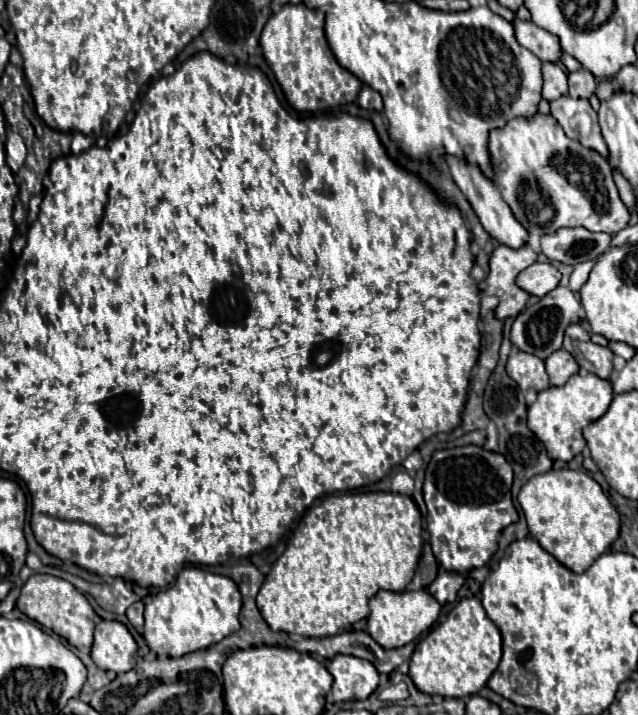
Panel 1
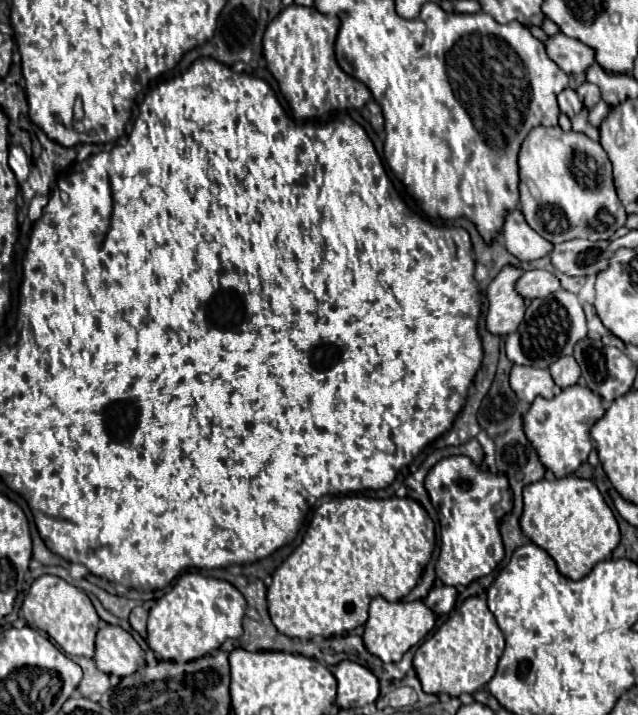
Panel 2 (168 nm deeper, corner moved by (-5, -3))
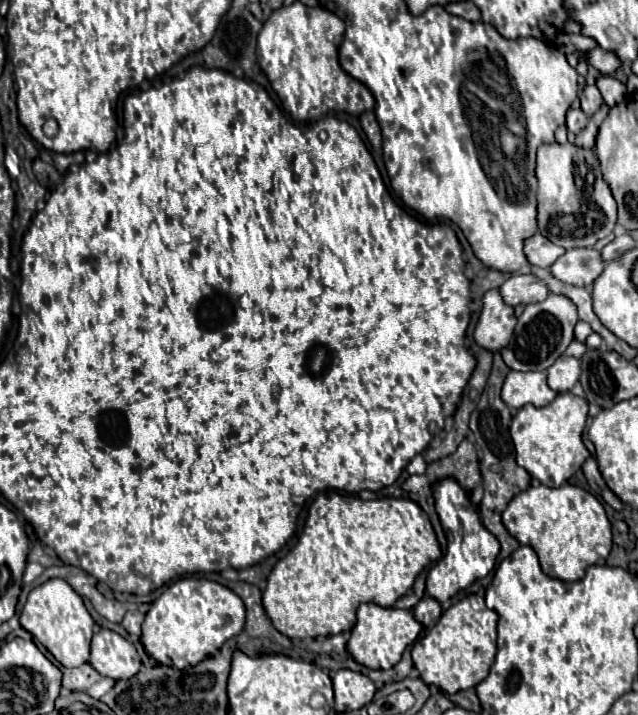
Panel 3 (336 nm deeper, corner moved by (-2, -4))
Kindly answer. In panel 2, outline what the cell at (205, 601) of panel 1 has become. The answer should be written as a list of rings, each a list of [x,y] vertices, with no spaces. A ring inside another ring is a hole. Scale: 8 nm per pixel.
[[[188,572],[150,608],[146,642],[162,660],[192,662],[220,648],[224,640],[242,636],[244,610],[246,600],[230,582]]]

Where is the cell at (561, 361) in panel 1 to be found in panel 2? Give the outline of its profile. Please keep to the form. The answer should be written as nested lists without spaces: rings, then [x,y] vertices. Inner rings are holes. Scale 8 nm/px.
[[[562,356],[550,366],[550,374],[554,378],[554,384],[558,388],[568,388],[574,386],[580,378],[580,366],[574,360],[574,356]]]

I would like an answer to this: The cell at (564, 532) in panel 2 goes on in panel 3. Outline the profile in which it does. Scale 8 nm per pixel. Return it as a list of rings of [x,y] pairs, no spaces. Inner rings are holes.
[[[531,485],[515,495],[503,511],[503,525],[523,545],[535,549],[543,571],[561,581],[579,581],[589,565],[605,559],[611,551],[611,523],[603,505],[577,485],[545,487]]]

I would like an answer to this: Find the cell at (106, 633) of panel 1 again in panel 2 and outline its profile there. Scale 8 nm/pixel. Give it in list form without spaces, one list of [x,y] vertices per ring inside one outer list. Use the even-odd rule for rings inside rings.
[[[106,624],[96,634],[94,662],[102,672],[124,678],[144,666],[144,654],[138,642],[126,630]]]

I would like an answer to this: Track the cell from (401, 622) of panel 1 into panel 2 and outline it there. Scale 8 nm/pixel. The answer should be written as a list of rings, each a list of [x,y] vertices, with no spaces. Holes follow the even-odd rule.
[[[374,598],[370,602],[368,620],[364,624],[364,646],[370,654],[378,656],[382,662],[400,662],[402,656],[418,644],[422,638],[428,636],[428,632],[434,628],[436,616],[434,612],[420,600],[416,602],[388,602],[384,598]]]

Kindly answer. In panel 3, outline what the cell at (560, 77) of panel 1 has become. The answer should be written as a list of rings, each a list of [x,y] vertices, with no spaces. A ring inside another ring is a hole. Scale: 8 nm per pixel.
[[[571,107],[567,111],[567,127],[569,127],[569,131],[579,133],[585,127],[585,123],[587,123],[587,115],[579,107]]]

